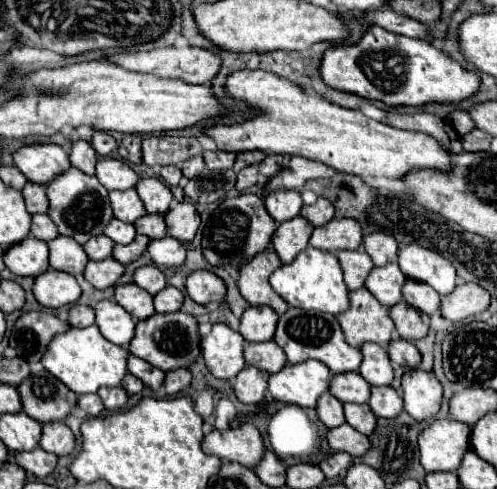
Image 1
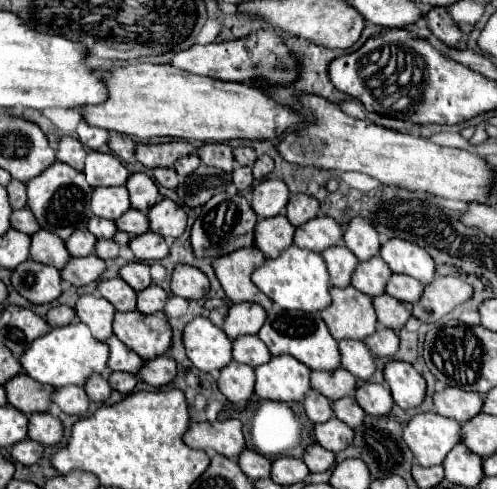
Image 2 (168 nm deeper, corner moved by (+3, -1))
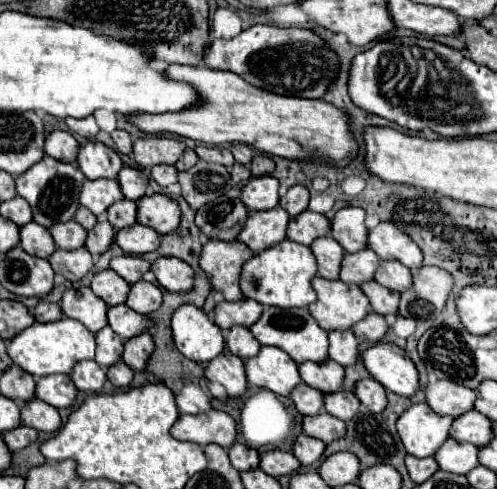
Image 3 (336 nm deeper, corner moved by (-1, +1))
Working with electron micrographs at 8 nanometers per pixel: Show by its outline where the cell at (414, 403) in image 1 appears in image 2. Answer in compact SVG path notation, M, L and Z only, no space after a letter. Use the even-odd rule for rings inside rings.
M388 362L384 368L384 378L390 386L390 392L394 396L394 402L408 410L416 408L426 398L426 380L422 374L414 370L408 362Z

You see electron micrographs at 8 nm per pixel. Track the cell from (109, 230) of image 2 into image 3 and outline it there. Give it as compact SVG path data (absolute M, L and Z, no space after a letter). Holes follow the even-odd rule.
M78 206L74 220L76 220L80 226L84 226L86 230L92 230L92 228L94 228L94 224L96 224L94 214L92 214L88 208L84 208L84 206Z

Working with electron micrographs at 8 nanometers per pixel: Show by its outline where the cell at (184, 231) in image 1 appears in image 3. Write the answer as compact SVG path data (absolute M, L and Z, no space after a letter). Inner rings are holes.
M166 194L142 196L138 200L138 224L154 228L158 234L168 234L180 224L180 206Z

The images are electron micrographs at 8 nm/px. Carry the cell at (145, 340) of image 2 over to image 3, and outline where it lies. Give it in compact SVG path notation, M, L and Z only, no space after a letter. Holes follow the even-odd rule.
M118 304L118 306L108 308L108 324L124 340L150 328L150 320L146 316L138 316L138 312L128 308L126 304Z

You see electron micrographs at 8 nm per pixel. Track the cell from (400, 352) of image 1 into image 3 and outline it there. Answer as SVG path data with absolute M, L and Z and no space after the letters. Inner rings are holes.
M370 312L364 320L360 320L358 324L352 326L354 336L358 334L360 342L370 342L370 344L380 342L384 338L386 330L388 330L388 324L386 324L384 316L376 314L376 312Z

